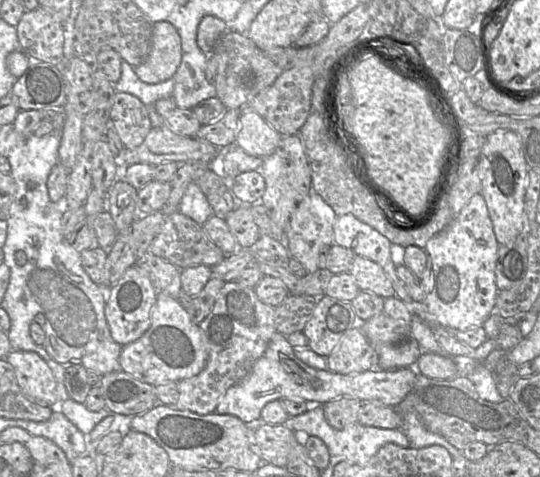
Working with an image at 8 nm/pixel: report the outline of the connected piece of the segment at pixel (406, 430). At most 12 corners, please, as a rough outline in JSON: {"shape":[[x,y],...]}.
{"shape":[[409,392],[394,408],[399,430],[409,448],[432,445],[446,448],[452,458],[462,454],[443,437],[426,429]]}

